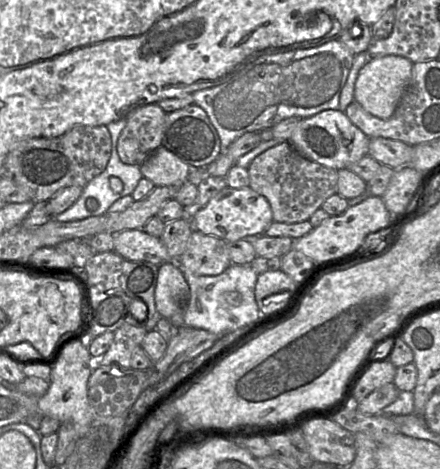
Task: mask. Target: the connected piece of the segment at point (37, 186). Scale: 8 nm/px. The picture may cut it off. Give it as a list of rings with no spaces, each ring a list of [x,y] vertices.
[[[105,125],[74,126],[58,137],[35,137],[19,142],[7,154],[1,169],[1,177],[7,177],[18,187],[22,187],[31,202],[47,202],[60,190],[70,186],[85,187],[94,177],[101,174],[106,169],[111,149],[111,136]]]

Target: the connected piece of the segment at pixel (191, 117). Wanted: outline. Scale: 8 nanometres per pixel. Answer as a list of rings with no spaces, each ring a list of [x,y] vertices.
[[[195,103],[167,114],[162,146],[178,156],[191,169],[207,168],[223,152],[215,127],[207,113]]]

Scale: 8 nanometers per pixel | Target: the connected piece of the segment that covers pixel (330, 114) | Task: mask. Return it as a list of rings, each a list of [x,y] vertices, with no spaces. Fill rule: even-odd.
[[[325,110],[304,118],[289,141],[295,150],[308,159],[334,170],[346,169],[368,155],[370,138],[340,110]]]

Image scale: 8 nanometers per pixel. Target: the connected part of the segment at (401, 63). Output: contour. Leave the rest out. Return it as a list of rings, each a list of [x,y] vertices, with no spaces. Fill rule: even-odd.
[[[395,55],[371,58],[362,67],[356,79],[354,101],[373,116],[390,118],[411,81],[413,64],[409,59]]]

